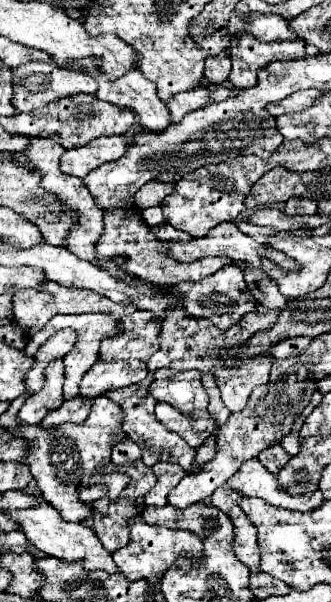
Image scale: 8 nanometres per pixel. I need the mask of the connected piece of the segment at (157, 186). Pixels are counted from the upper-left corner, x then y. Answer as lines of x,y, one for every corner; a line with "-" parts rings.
147,182
137,194
135,194
135,206
139,208
151,208
159,206
163,198
173,190
173,184
161,184
161,182

